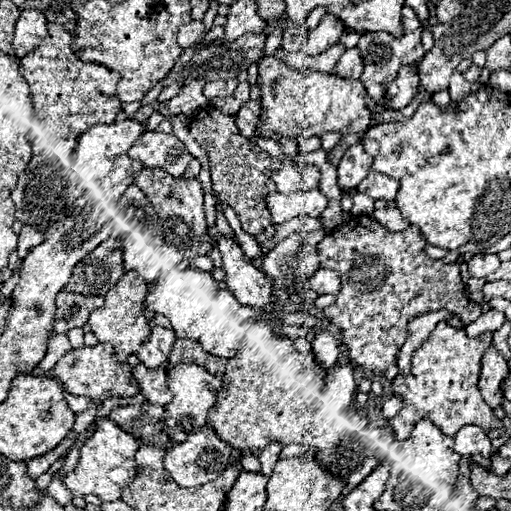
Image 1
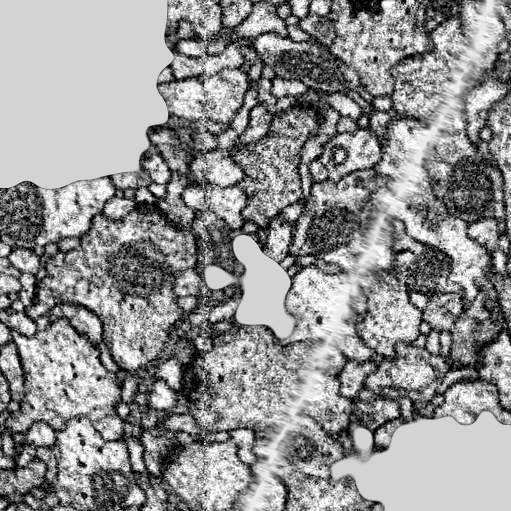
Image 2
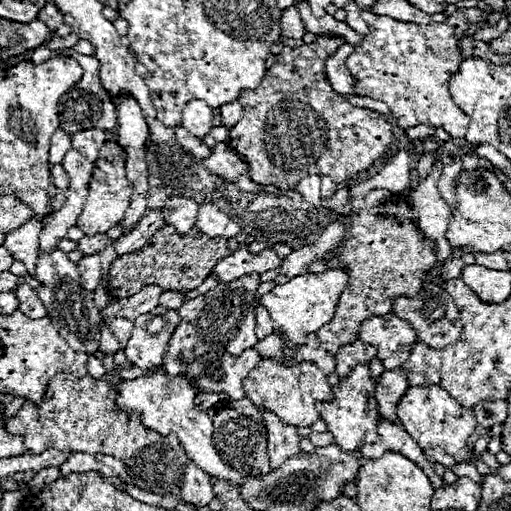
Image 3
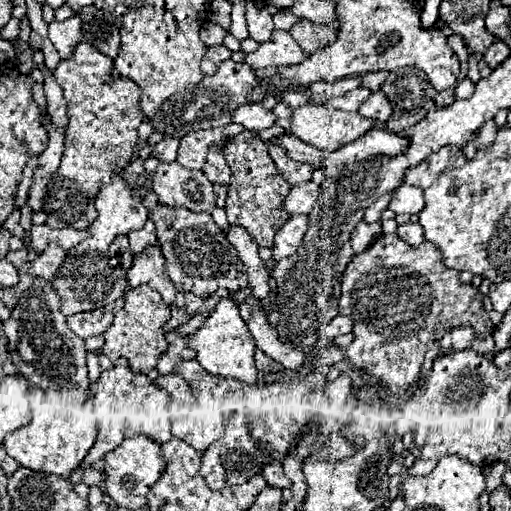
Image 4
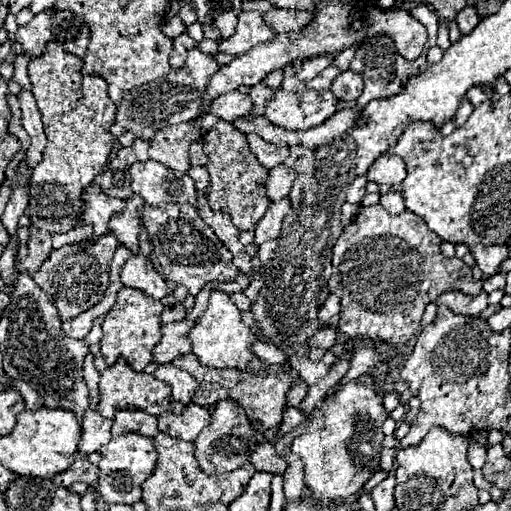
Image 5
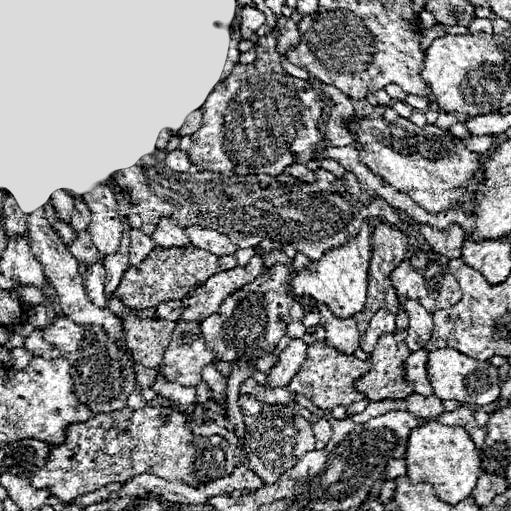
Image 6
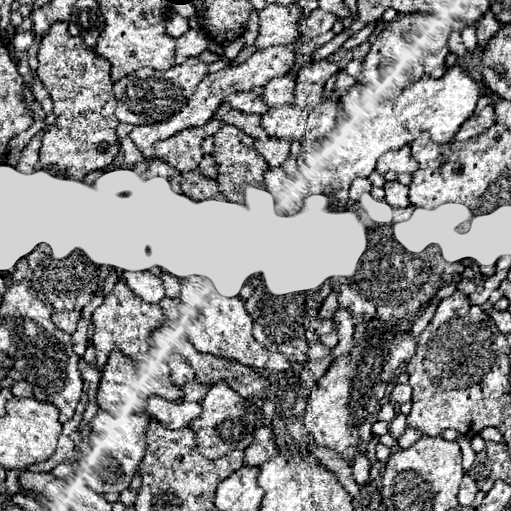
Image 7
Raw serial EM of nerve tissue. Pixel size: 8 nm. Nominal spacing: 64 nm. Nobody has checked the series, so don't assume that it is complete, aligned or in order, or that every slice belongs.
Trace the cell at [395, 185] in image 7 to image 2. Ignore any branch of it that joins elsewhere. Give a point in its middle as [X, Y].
[118, 208]

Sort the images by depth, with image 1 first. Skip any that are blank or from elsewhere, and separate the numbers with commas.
1, 2, 3, 4, 5, 6, 7

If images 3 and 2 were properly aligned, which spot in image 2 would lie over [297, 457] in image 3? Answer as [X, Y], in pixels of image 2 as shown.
[450, 327]

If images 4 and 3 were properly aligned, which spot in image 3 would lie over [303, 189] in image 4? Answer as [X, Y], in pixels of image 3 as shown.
[171, 215]

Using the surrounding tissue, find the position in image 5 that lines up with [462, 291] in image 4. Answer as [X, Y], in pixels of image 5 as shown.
[448, 259]

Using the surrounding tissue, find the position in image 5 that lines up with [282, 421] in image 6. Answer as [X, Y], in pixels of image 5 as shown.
[92, 286]

